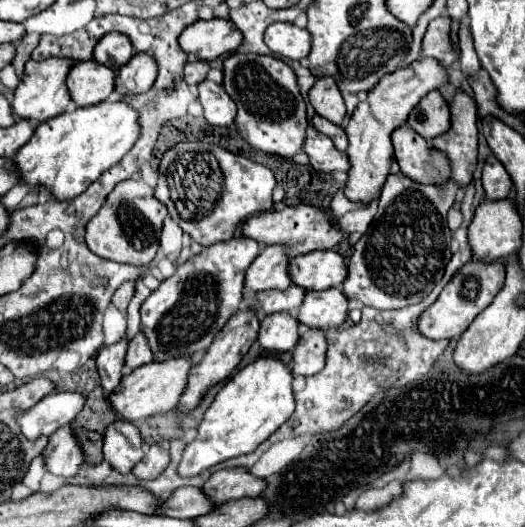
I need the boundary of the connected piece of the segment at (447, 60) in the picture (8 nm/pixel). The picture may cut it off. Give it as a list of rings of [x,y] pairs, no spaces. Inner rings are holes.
[[[437,17],[429,23],[421,49],[425,57],[437,59],[445,67],[459,59],[459,49],[453,49],[453,43],[449,41],[449,17]]]

